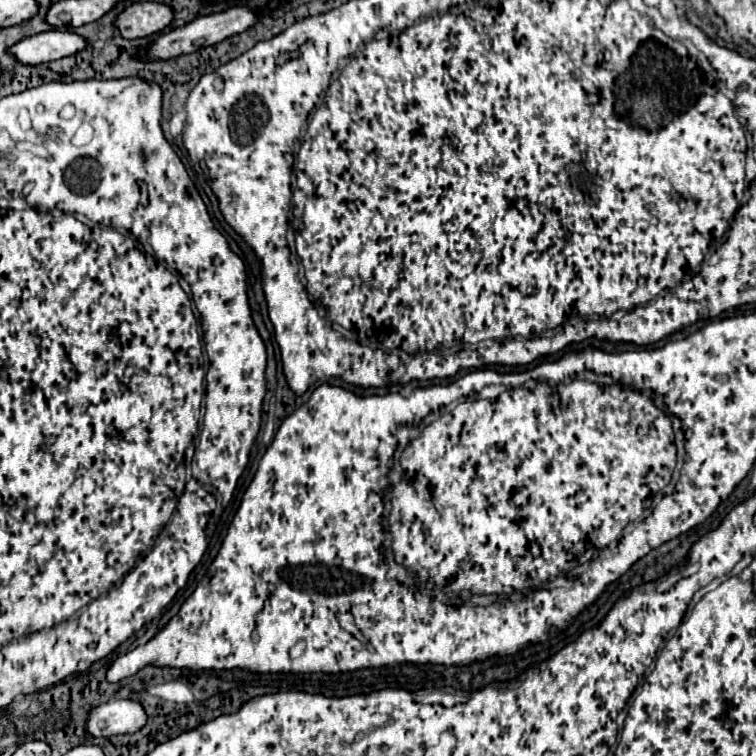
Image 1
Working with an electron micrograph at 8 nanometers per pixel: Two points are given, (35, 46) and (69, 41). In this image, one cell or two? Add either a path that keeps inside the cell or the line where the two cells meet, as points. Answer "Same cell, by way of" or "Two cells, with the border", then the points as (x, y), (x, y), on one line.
Same cell, by way of (51, 40)

